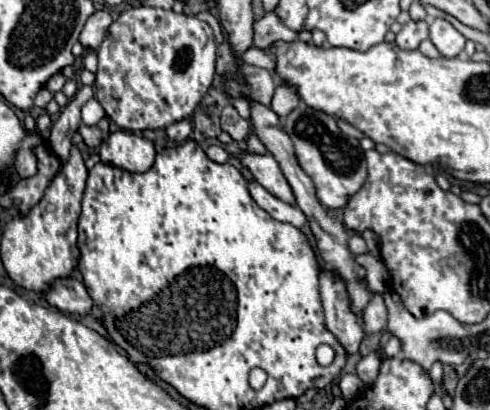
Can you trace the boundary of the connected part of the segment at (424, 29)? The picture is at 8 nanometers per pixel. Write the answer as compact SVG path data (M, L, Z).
M410 20L396 34L395 43L403 50L414 50L428 37L429 28L425 21Z

